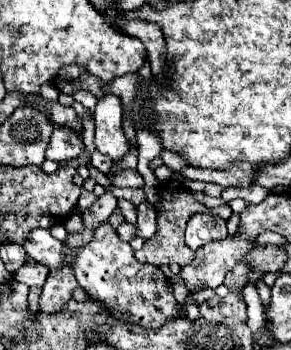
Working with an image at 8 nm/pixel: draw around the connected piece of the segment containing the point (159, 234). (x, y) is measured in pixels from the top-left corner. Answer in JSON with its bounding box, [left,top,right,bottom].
[135,181,225,265]

